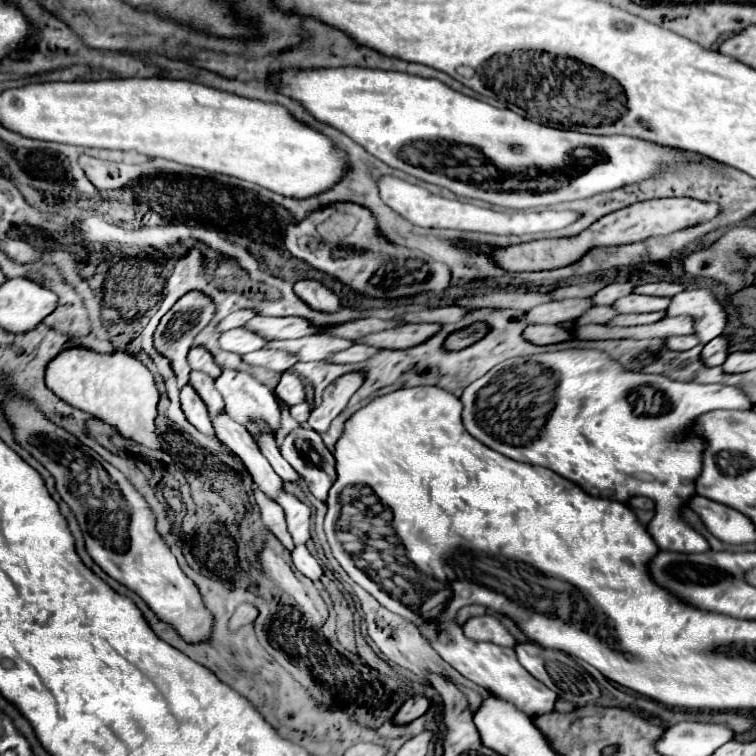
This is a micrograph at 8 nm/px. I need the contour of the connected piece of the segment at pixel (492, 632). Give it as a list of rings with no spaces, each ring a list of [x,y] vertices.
[[[478,616],[470,618],[464,624],[464,634],[472,640],[482,640],[482,642],[492,642],[498,646],[516,646],[514,636],[500,624],[498,618],[494,616]]]

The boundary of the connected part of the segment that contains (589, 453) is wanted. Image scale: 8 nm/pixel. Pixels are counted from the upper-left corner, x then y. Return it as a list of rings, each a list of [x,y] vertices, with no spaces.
[[[568,348],[568,350],[556,350],[556,352],[540,352],[540,354],[532,354],[532,356],[516,356],[516,358],[508,358],[500,364],[496,364],[492,370],[488,370],[482,378],[474,380],[460,396],[462,404],[464,404],[464,412],[462,412],[462,420],[466,430],[480,440],[482,444],[486,444],[488,448],[518,460],[518,462],[528,462],[528,464],[540,464],[546,466],[554,472],[558,472],[560,476],[576,482],[578,486],[582,486],[588,494],[598,496],[598,498],[610,498],[610,500],[618,500],[618,502],[626,502],[632,496],[648,496],[656,502],[656,516],[654,520],[646,526],[648,532],[652,534],[652,540],[658,544],[658,548],[664,550],[672,550],[672,552],[706,552],[708,550],[708,542],[696,532],[692,530],[678,514],[680,506],[694,496],[694,482],[698,478],[698,472],[702,468],[702,440],[686,436],[686,428],[704,412],[710,410],[748,410],[752,408],[748,396],[734,386],[726,386],[726,384],[698,384],[698,382],[676,382],[670,380],[664,374],[644,374],[644,372],[626,372],[614,358],[606,356],[606,352],[602,350],[594,350],[594,348]]]

